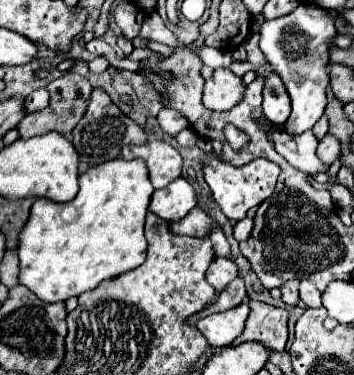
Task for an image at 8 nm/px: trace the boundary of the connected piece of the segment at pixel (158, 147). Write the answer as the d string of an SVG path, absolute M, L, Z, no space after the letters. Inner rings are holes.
M150 141L144 145L126 145L122 149L124 159L142 159L148 167L154 189L162 189L180 177L182 157L164 141Z

